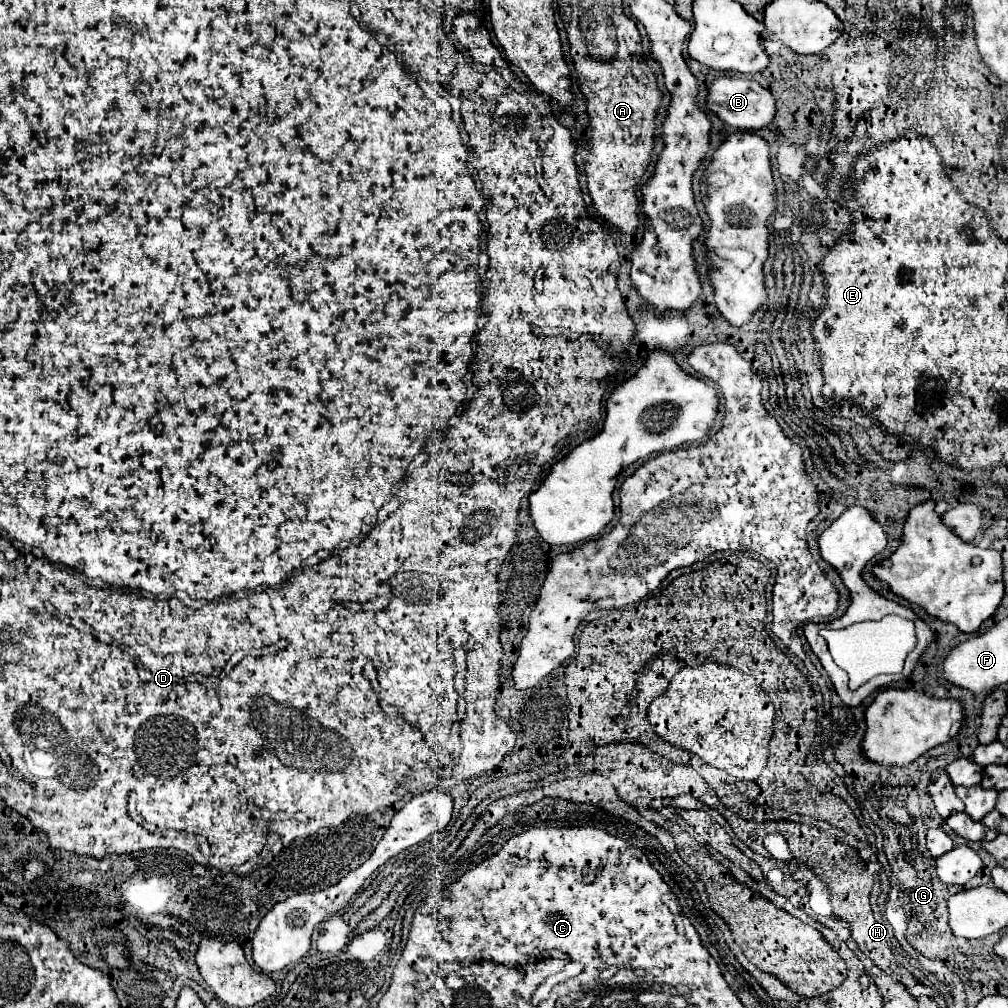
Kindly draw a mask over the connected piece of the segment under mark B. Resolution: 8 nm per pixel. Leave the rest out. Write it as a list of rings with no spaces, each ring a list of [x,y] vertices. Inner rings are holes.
[[[717,77],[709,87],[709,95],[707,95],[707,109],[713,111],[721,121],[725,121],[727,125],[735,127],[735,129],[745,129],[745,131],[757,131],[757,129],[765,129],[773,123],[777,107],[775,107],[775,97],[771,95],[771,91],[767,91],[765,87],[761,87],[757,81],[753,79],[745,79],[745,77]]]

